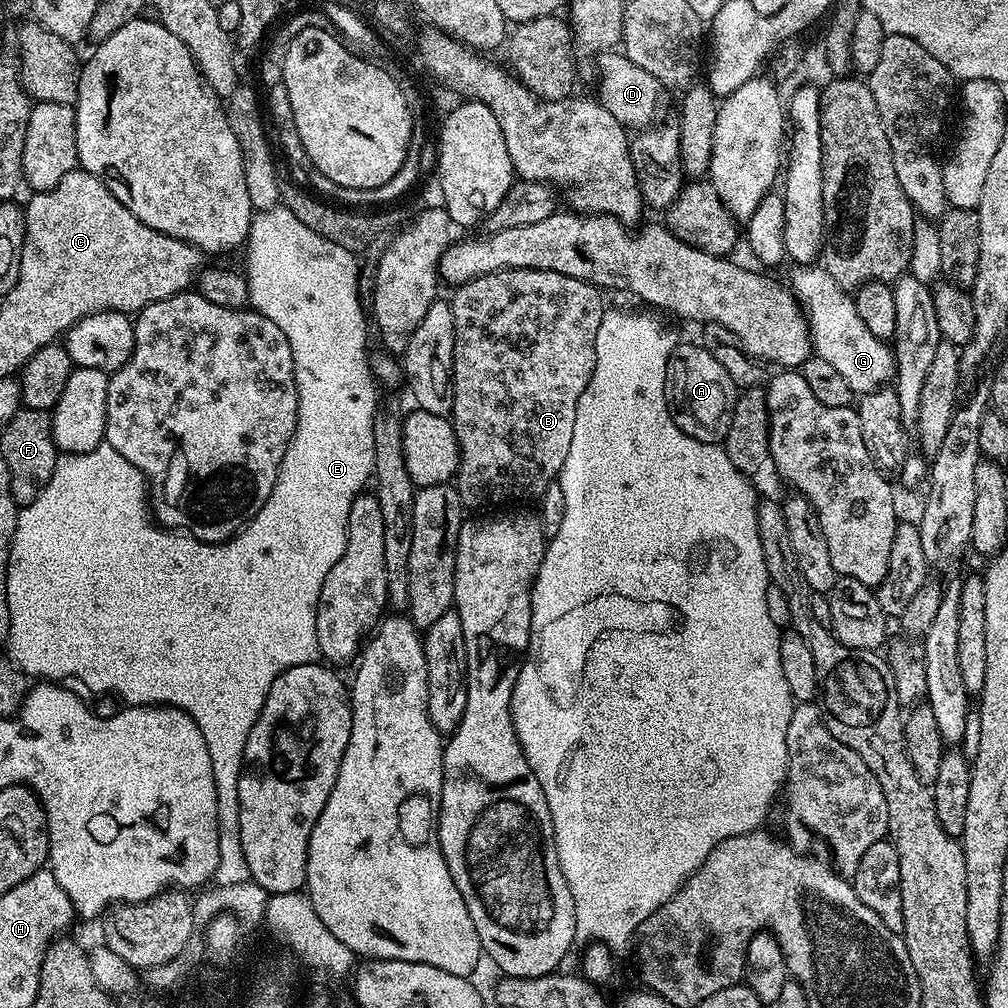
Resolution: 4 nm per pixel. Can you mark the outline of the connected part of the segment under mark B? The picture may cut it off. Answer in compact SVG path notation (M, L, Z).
M507 268L505 272L491 272L474 278L469 284L459 285L450 296L454 314L454 358L452 359L452 410L450 419L460 447L460 467L456 469L454 483L465 505L480 508L483 504L504 504L507 500L532 500L543 497L544 491L559 477L564 468L566 454L570 454L570 441L574 438L574 422L578 398L590 382L596 365L596 339L598 326L606 311L601 289L578 278L557 272L543 272L533 268Z

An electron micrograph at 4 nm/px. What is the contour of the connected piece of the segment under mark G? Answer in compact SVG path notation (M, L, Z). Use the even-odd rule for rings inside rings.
M796 266L791 269L792 284L791 291L800 301L808 318L808 331L812 333L812 347L815 355L824 356L826 362L832 363L846 378L853 394L872 392L875 388L885 387L894 376L894 352L885 341L879 340L870 330L866 330L866 322L858 318L856 301L843 288L830 278L830 274L822 266Z

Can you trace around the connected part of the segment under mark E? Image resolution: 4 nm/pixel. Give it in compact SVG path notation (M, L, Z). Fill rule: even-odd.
M277 206L257 211L252 217L252 228L248 232L248 299L251 307L261 312L290 342L296 371L296 393L298 394L298 414L296 432L288 443L286 454L280 463L280 476L274 482L274 490L268 501L258 510L258 514L248 521L230 540L222 544L208 544L194 536L181 534L176 530L165 530L157 524L150 511L150 489L146 477L107 444L102 442L89 452L64 454L57 459L56 469L50 482L34 498L34 502L23 505L16 513L16 529L12 545L8 551L8 577L6 578L6 602L10 610L10 630L8 631L7 651L17 667L29 678L43 678L48 682L64 682L67 676L81 680L92 692L113 692L128 706L171 706L181 708L194 718L206 738L206 746L212 759L212 781L216 784L218 798L218 866L215 883L233 886L252 879L250 865L242 850L240 837L240 799L236 784L237 768L246 766L246 749L254 722L264 709L270 686L278 674L294 666L314 664L321 659L316 633L316 604L320 600L322 582L330 574L330 566L342 558L348 545L348 519L350 508L356 497L365 491L367 482L373 475L374 462L374 422L378 415L376 391L378 385L370 371L370 360L364 356L364 343L368 340L370 324L366 319L366 308L360 305L360 272L356 269L357 257L350 250L338 246L324 237L323 231L313 225L298 222L289 208Z

